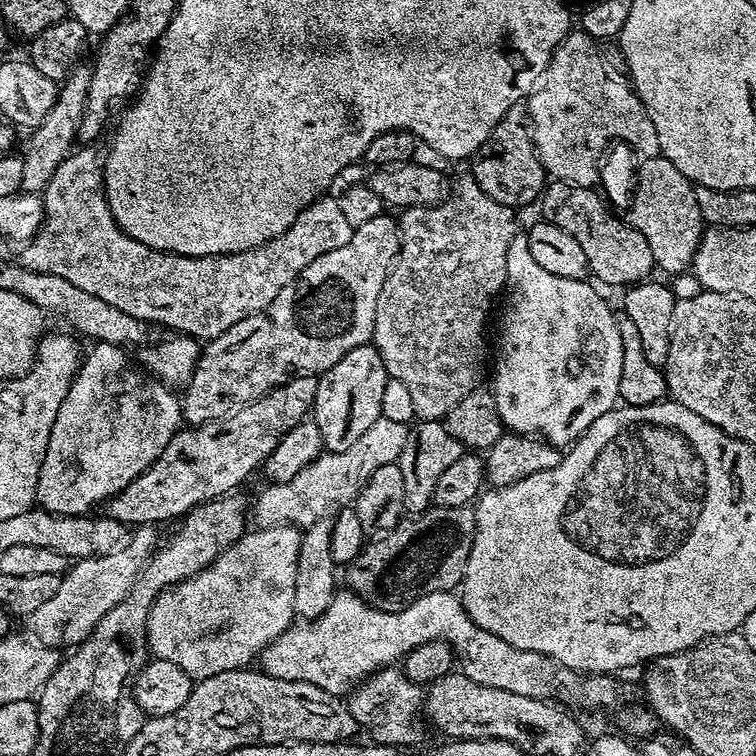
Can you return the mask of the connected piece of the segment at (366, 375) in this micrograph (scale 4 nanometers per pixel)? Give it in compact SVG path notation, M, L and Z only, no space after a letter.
M371 343L350 350L346 358L339 360L329 372L319 377L314 422L318 430L322 430L327 451L341 452L354 446L354 442L358 442L358 438L362 438L362 434L374 426L383 413L383 395L386 394L389 379L390 373L382 354Z

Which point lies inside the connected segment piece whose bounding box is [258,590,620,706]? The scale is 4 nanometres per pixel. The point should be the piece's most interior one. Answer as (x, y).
(339, 650)

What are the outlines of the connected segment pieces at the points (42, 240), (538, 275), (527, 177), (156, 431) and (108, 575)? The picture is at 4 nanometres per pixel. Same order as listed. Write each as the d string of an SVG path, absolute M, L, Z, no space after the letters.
M73 151L71 156L64 159L62 166L54 170L54 178L42 193L44 223L31 243L23 249L24 267L42 274L58 274L58 278L66 278L66 282L78 286L78 290L86 290L86 294L94 294L102 298L102 302L110 302L110 306L134 318L152 326L161 324L168 328L164 330L176 334L195 336L201 342L226 334L226 330L242 322L242 318L250 318L250 314L266 310L266 306L270 306L270 302L274 302L274 298L278 298L278 294L282 294L282 290L286 290L286 286L294 283L302 270L314 262L314 258L323 252L338 250L338 246L346 246L354 231L350 218L342 212L339 199L335 195L325 194L305 208L281 236L257 248L231 252L225 256L180 256L177 252L159 252L124 231L109 204L105 169L101 161L80 151Z
M518 234L512 240L508 259L508 284L510 291L507 293L508 301L504 304L504 313L500 316L500 357L496 360L496 388L494 394L497 398L500 414L504 419L505 429L539 436L550 444L557 446L568 446L580 439L590 425L602 414L611 412L617 407L620 400L620 379L624 362L624 351L622 350L622 334L620 333L620 320L612 313L612 308L591 288L588 280L575 280L574 278L562 278L558 274L550 274L550 270L542 270L542 266L534 260L534 254L528 249L528 237Z
M523 103L510 106L510 110L506 110L502 122L498 122L498 126L494 126L490 138L486 138L486 142L478 149L476 155L471 157L471 164L470 175L478 182L480 189L490 198L502 202L508 208L521 210L520 208L526 207L527 204L532 204L535 200L537 203L541 199L546 187L546 173L544 164L536 153L536 143L532 140L532 129Z
M99 342L91 345L92 349L87 349L86 355L83 357L80 365L80 371L76 373L72 380L70 390L66 394L66 398L62 402L62 407L58 410L58 418L54 420L54 430L50 430L50 442L46 450L46 458L42 462L42 470L38 474L38 486L36 487L36 504L41 508L45 508L47 512L52 512L55 516L87 516L93 510L112 499L124 489L130 486L130 482L134 482L134 478L139 476L151 466L166 450L168 443L175 438L177 432L182 427L182 400L179 395L175 396L173 389L164 381L157 379L149 374L143 367L137 366L132 368L132 360L127 356L125 349L119 344L101 344Z
M140 526L133 532L136 533L133 536L131 533L130 539L112 552L75 561L61 579L57 592L26 617L27 631L37 636L43 644L81 644L98 626L100 619L110 614L110 610L114 610L118 602L128 597L130 590L136 585L140 571L148 565L157 550L155 527Z

